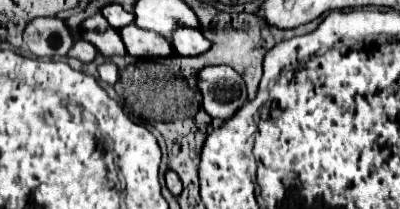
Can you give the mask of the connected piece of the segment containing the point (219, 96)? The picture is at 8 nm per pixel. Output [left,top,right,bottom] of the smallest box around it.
[198,66,248,120]

